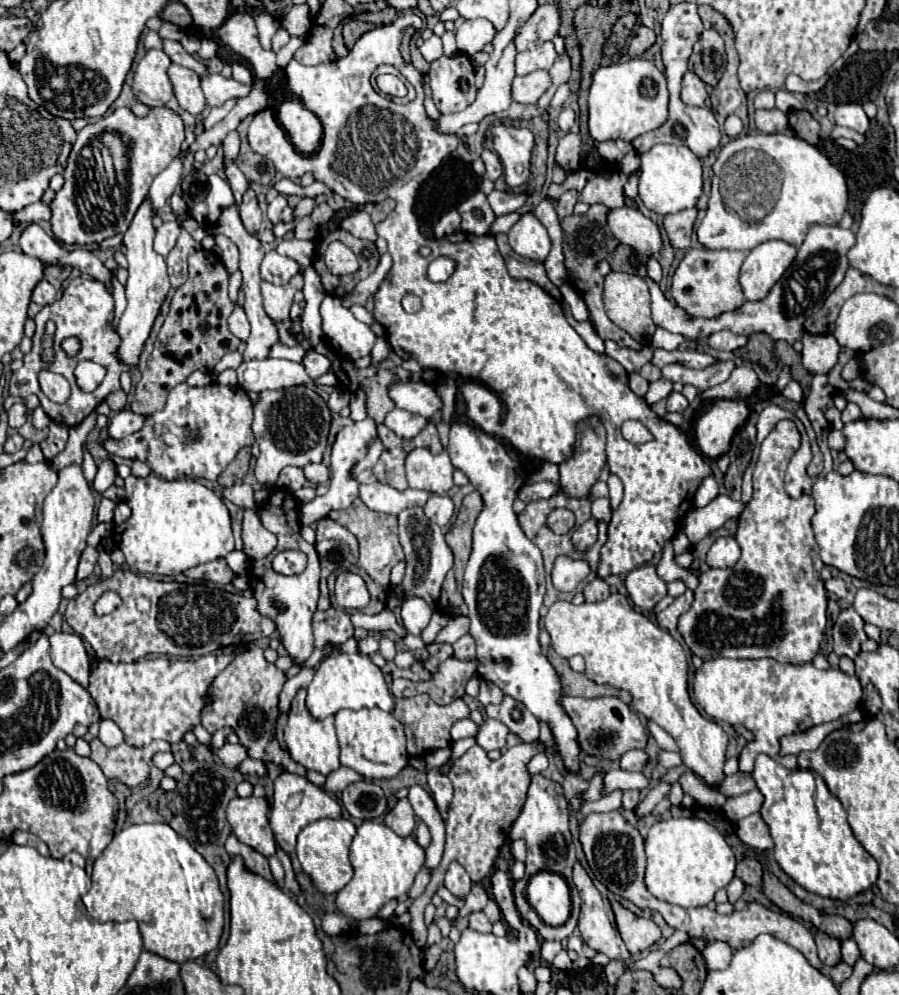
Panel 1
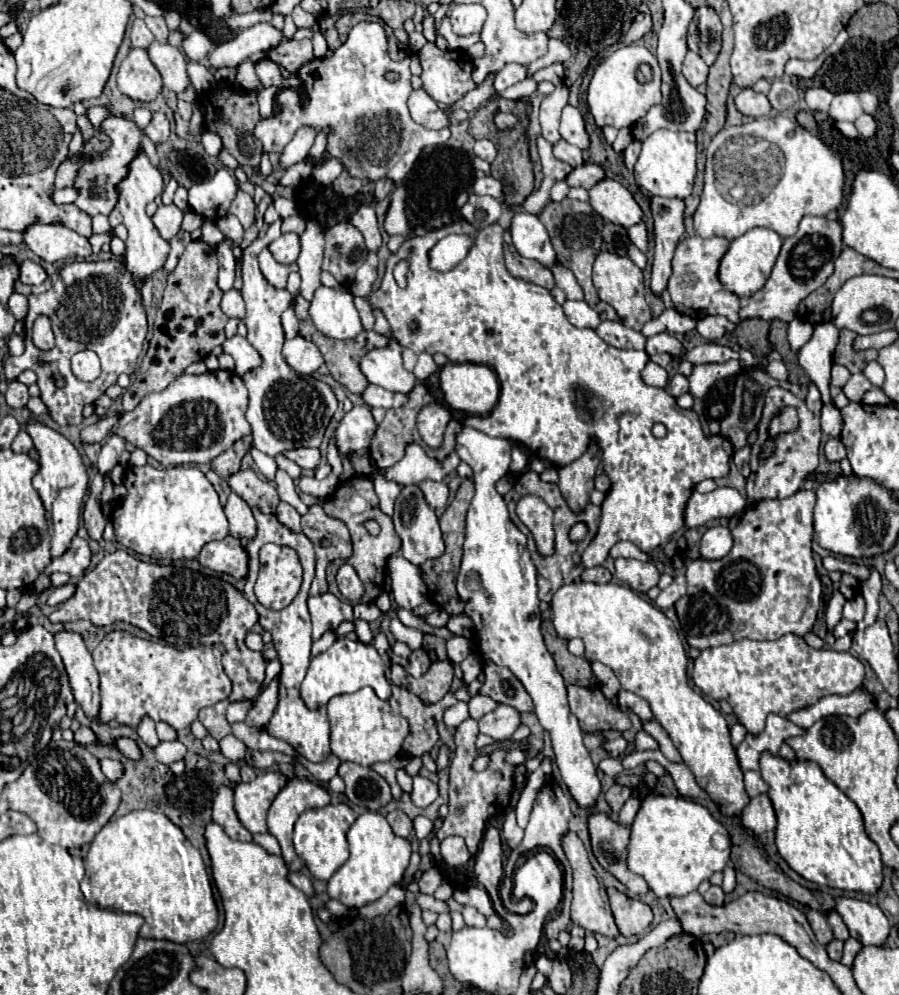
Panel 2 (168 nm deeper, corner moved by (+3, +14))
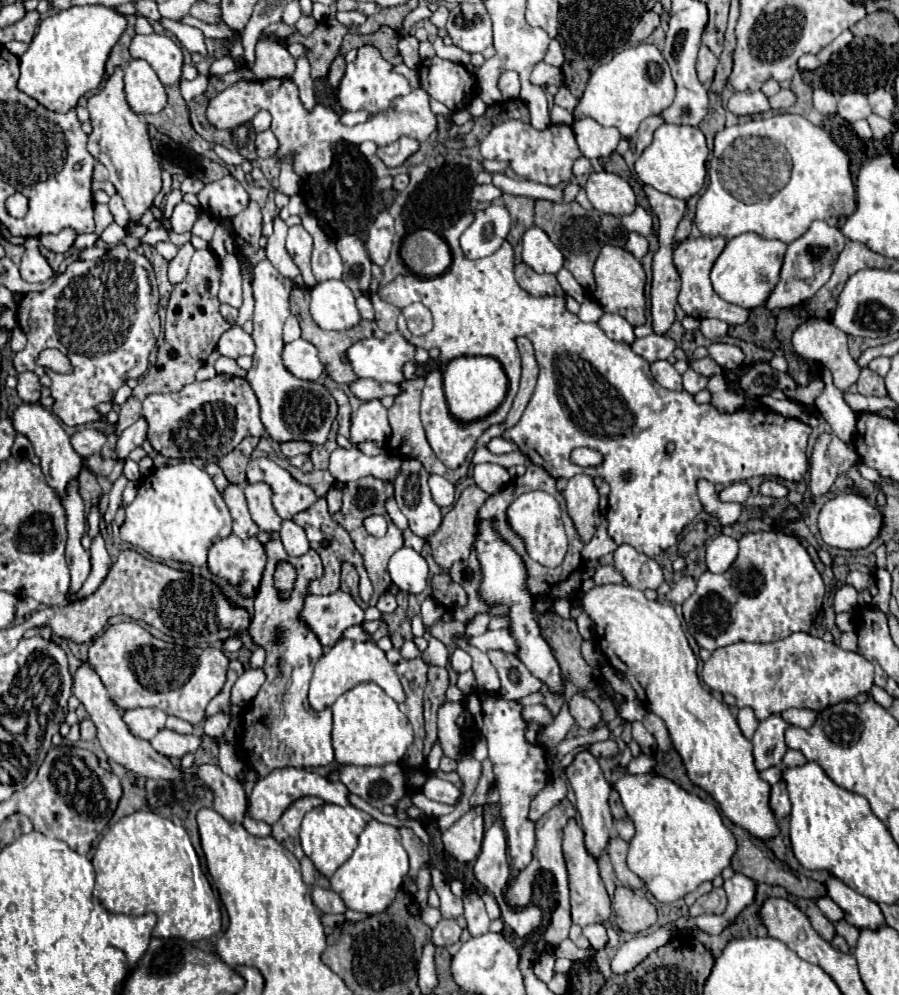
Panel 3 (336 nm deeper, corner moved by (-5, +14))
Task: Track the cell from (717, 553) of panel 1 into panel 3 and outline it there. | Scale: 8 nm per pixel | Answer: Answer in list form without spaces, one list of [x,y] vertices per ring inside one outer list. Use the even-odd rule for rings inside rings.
[[[720,534],[706,548],[706,566],[710,572],[716,574],[726,572],[730,564],[736,560],[736,554],[738,554],[738,542],[730,536]]]

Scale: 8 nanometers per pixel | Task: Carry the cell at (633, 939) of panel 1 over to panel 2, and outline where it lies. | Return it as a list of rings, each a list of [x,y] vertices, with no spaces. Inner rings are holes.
[[[608,888],[610,908],[622,936],[638,936],[652,924],[652,910],[640,900],[632,900],[616,888]]]

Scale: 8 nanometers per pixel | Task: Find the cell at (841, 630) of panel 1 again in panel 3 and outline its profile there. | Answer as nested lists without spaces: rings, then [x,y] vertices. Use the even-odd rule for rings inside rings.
[[[844,584],[834,594],[834,610],[840,612],[854,612],[858,608],[858,592],[854,586]]]

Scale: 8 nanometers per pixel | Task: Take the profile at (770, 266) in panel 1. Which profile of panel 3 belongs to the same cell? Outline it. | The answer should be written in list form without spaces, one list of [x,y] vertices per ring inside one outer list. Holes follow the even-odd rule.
[[[746,232],[746,234],[740,234],[736,238],[728,240],[726,248],[716,258],[712,272],[710,272],[714,292],[722,300],[742,306],[746,310],[754,310],[754,308],[762,306],[768,300],[772,288],[780,280],[780,266],[782,266],[784,252],[786,252],[784,242],[764,240],[754,232]]]

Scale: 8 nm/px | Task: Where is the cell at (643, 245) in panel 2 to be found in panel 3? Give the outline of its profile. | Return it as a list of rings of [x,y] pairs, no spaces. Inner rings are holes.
[[[636,206],[632,214],[624,214],[620,220],[628,230],[638,232],[642,236],[650,236],[652,232],[652,216],[642,206]]]

